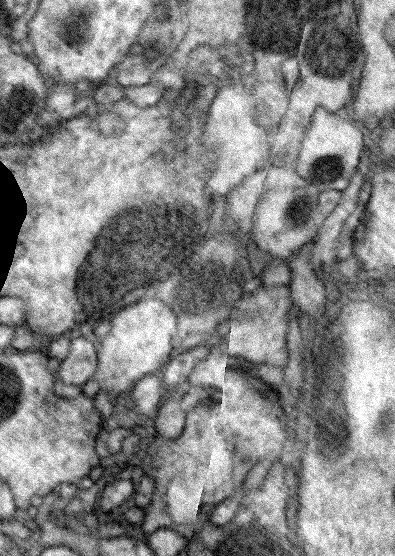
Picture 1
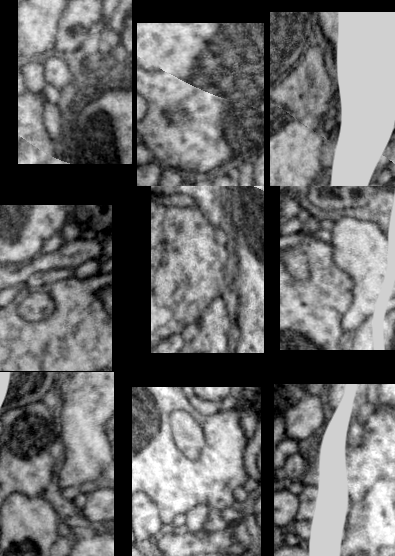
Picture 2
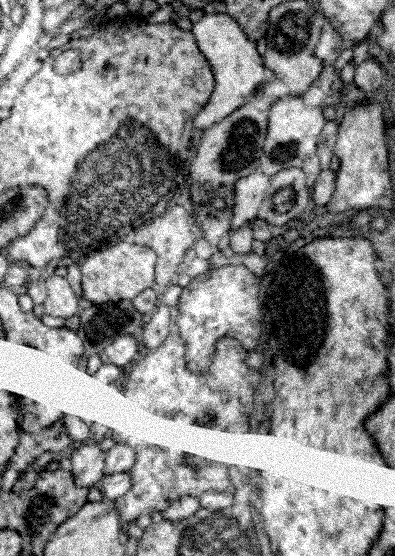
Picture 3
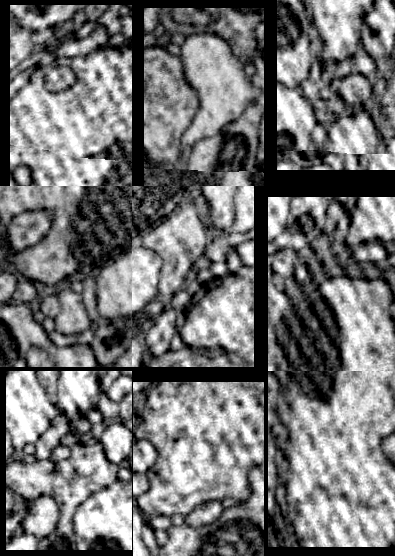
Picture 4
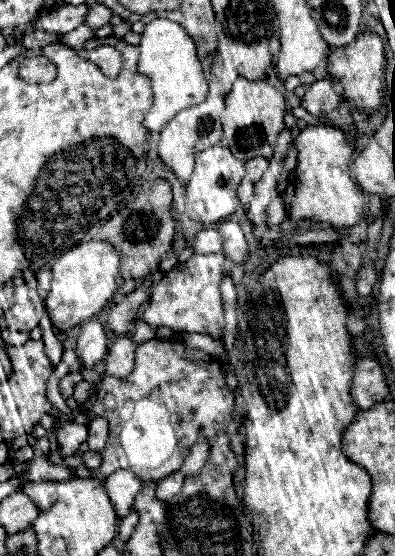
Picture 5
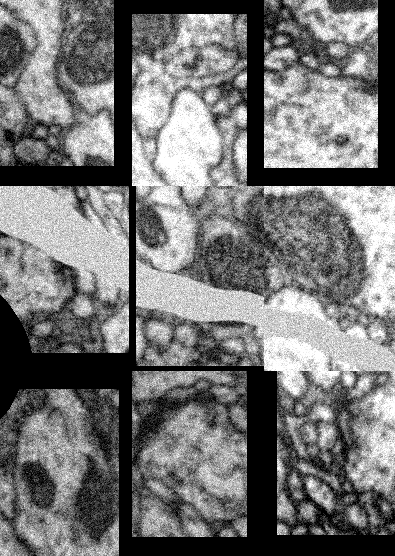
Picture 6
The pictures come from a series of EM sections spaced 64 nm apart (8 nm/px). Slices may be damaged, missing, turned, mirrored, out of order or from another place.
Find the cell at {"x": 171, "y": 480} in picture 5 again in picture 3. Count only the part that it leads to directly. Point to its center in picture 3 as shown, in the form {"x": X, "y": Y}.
{"x": 187, "y": 507}

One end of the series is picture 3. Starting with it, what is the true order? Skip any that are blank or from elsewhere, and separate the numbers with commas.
3, 4, 2, 5, 1, 6

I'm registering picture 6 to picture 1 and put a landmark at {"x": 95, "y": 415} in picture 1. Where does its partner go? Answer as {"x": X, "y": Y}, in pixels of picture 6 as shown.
{"x": 343, "y": 407}

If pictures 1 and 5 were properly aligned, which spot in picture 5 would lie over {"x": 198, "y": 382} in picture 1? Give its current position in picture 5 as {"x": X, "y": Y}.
{"x": 145, "y": 322}

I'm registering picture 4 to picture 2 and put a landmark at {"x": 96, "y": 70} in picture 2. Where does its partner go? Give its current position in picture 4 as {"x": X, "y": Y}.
{"x": 321, "y": 266}

